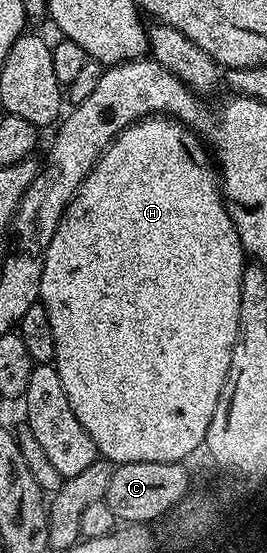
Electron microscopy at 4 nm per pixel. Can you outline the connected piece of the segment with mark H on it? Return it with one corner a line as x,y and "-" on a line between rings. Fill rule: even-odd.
153,115
145,117
142,121
135,121
133,125
122,130
120,134
108,145
106,152
98,158
96,165
86,175
86,179
78,187
78,191
72,196
72,202
64,208
64,213
60,216
58,227
54,231
54,239
50,239
50,247
46,247
44,252
44,266
42,267
42,283
40,284
39,304
46,307
46,315
50,315
50,327
54,331
54,343
56,344
55,367
58,371
58,379
62,379
62,389
66,391
66,399
70,399
70,407
74,415
78,415
78,423
86,427
90,439
94,439
96,452
105,461
111,461
117,466
132,463
170,463
171,461
183,462
184,457
188,457
196,448
203,446
207,439
207,429
214,419
215,405
222,395
222,387
228,378
230,371
231,349
234,347
236,336
238,335
239,325
239,292
242,291
242,275
246,264
246,254
242,243
238,239
238,231
230,219
228,209
224,205
224,195
220,191
218,184
218,173
215,168
208,166
210,153
204,150
204,145
192,134
193,130
189,126
173,119
168,115

